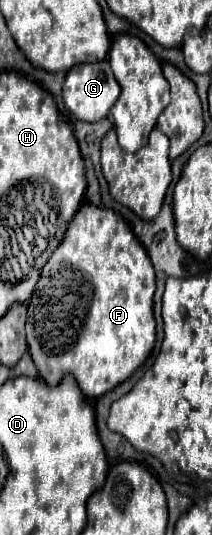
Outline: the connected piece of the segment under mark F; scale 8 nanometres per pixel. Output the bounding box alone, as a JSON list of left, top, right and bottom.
[25,203,155,399]

